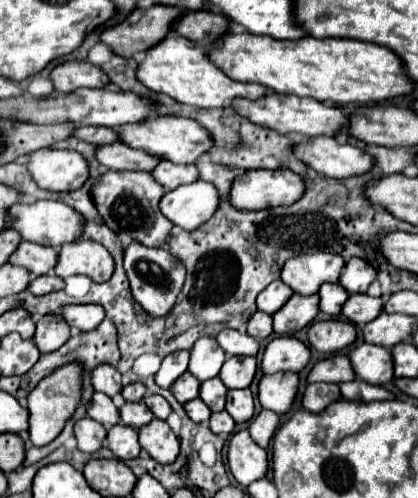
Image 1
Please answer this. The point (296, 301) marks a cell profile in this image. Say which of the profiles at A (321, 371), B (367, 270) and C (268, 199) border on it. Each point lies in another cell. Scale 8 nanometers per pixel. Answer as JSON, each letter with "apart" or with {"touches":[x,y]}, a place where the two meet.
{"A":"apart","B":"apart","C":"apart"}

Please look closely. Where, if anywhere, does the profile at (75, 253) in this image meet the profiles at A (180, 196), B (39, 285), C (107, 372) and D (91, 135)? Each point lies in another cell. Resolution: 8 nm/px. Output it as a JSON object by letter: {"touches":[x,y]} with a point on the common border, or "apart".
{"A":"apart","B":{"touches":[57,275]},"C":"apart","D":"apart"}

